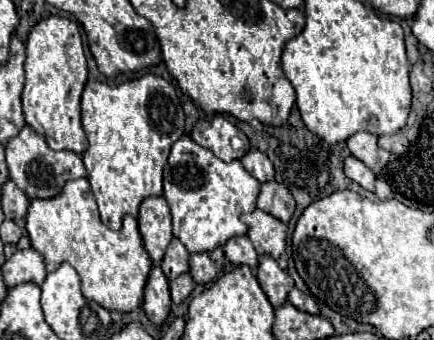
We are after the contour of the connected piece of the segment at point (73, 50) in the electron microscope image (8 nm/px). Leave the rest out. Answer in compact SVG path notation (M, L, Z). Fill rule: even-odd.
M49 16L35 24L25 46L23 112L27 124L45 138L49 148L83 154L89 144L81 128L81 94L87 84L87 58L77 22L61 16Z

